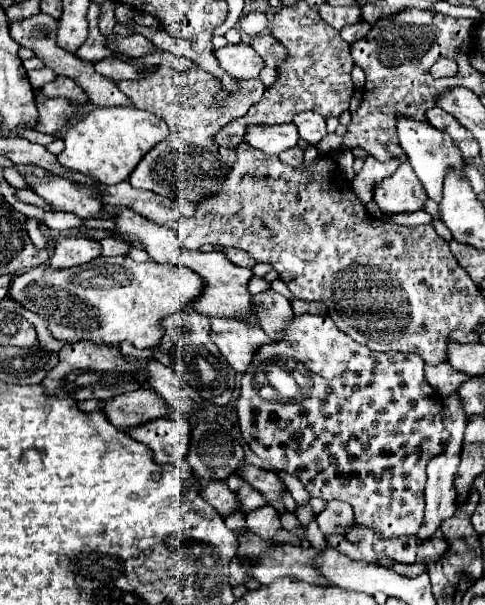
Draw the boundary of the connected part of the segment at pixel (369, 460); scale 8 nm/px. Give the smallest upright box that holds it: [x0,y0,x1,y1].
[236,315,450,539]

